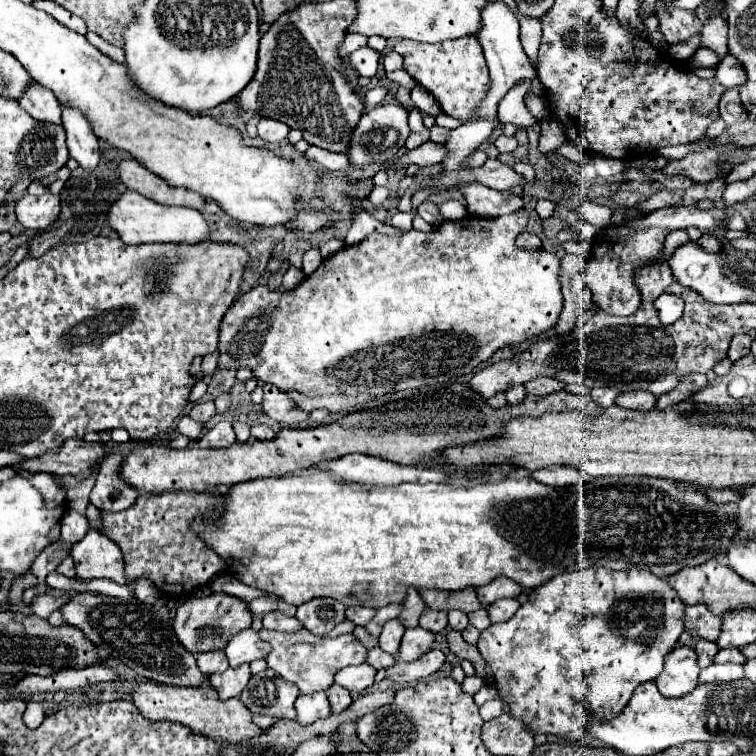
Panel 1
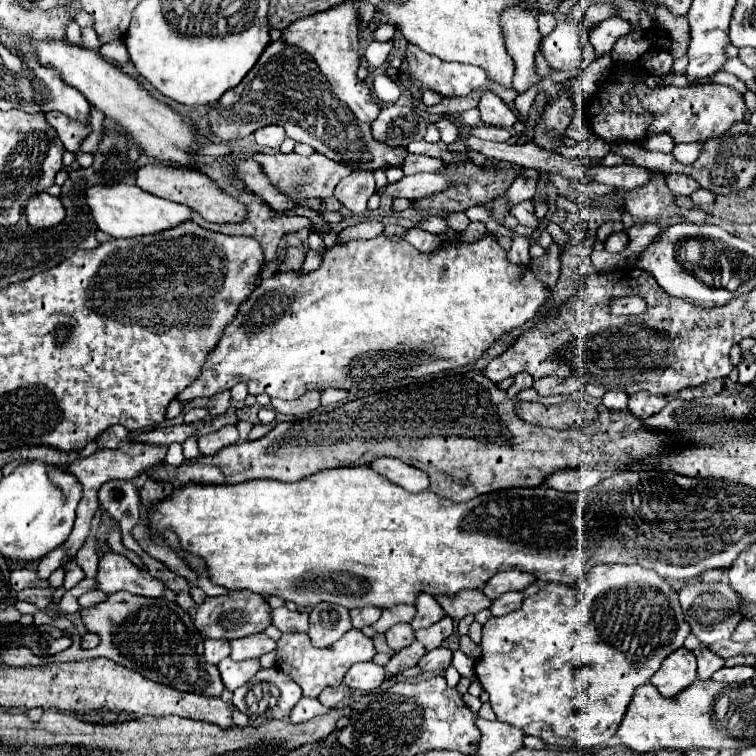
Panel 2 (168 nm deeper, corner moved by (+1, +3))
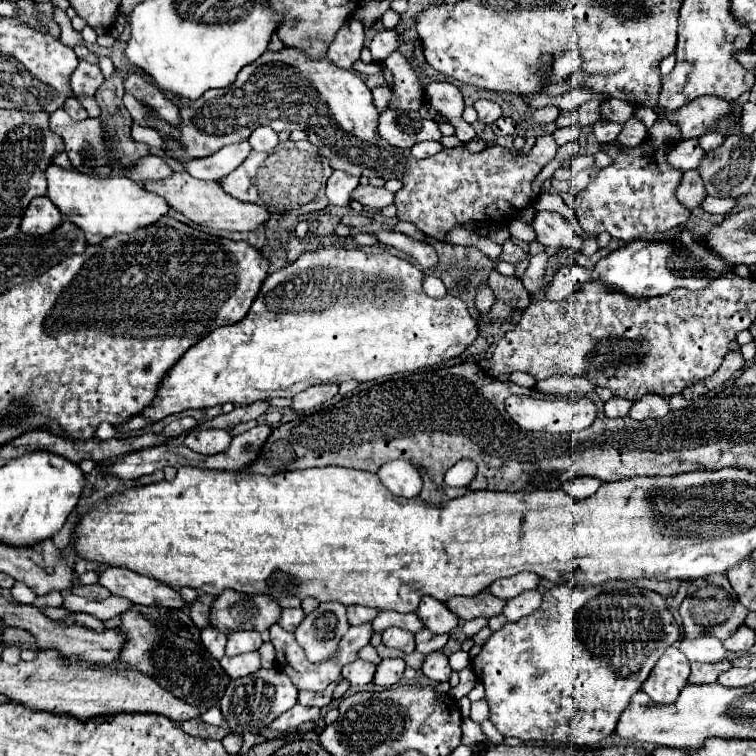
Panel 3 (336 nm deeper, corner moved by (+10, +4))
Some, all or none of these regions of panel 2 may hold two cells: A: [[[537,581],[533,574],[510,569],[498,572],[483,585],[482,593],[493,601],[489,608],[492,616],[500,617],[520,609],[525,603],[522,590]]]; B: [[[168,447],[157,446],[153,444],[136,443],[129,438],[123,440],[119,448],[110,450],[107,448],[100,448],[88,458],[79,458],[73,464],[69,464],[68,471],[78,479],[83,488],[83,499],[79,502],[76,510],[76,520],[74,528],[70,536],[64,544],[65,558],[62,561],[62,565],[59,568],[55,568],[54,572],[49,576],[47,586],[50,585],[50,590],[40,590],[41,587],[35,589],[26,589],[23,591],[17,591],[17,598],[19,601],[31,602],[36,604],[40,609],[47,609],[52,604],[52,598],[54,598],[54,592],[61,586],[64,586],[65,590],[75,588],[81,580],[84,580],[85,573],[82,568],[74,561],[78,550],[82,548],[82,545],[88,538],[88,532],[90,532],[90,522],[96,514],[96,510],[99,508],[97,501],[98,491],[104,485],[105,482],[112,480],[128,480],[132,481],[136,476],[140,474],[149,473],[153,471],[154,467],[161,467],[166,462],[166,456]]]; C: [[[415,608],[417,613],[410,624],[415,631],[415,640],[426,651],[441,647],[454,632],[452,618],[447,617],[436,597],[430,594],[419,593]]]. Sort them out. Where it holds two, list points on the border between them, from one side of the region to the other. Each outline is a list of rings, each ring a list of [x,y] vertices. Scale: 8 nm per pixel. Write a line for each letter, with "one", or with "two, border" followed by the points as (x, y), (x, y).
A: two, border (520, 591), (506, 591), (493, 601)
B: two, border (73, 560), (64, 567), (63, 585)
C: two, border (446, 617), (442, 617), (437, 622), (415, 631)

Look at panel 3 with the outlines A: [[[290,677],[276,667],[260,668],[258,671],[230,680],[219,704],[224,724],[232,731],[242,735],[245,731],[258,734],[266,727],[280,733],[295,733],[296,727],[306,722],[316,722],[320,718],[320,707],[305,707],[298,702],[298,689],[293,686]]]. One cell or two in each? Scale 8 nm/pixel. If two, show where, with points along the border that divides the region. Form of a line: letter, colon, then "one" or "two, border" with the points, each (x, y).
A: two, border (297, 701), (280, 714), (269, 726)

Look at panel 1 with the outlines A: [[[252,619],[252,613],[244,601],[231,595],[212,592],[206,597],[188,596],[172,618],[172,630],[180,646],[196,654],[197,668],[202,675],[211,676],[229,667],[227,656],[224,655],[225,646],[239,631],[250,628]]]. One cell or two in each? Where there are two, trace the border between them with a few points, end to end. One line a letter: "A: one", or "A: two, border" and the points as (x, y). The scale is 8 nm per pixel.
A: two, border (223, 650), (209, 650), (196, 654)

